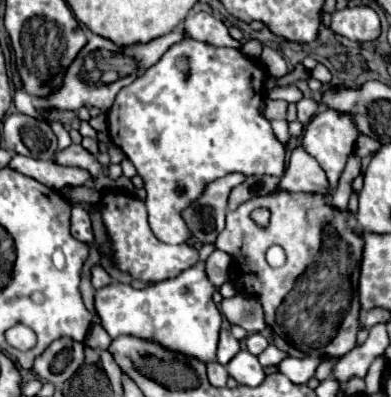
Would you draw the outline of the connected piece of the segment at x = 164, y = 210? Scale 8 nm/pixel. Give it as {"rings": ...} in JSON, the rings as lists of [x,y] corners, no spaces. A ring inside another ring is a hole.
{"rings":[[[183,39],[171,45],[153,67],[117,93],[115,103],[107,113],[109,133],[113,143],[131,159],[145,181],[149,225],[155,237],[163,243],[185,243],[191,237],[181,211],[201,197],[207,183],[235,171],[255,175],[257,165],[253,161],[259,161],[259,175],[283,175],[285,147],[273,137],[271,123],[261,113],[265,81],[267,71],[261,61],[245,57],[239,49],[213,47],[203,41]],[[179,183],[185,187],[183,195],[175,193]]]}

